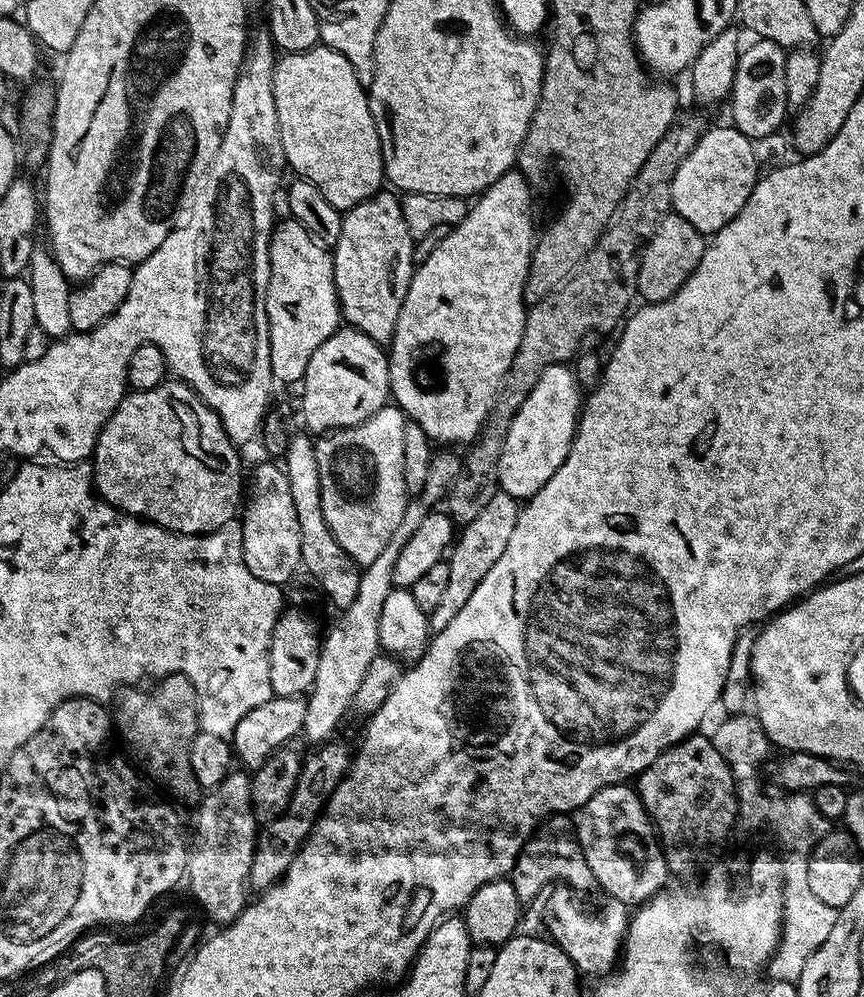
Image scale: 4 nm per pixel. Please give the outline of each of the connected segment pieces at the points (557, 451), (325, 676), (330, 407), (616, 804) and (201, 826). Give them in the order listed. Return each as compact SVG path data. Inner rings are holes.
M555 364L540 375L514 422L510 422L506 446L502 446L502 462L498 462L499 491L510 494L518 502L527 502L554 478L558 466L566 462L566 454L576 436L581 407L582 388L568 364Z
M440 450L435 453L430 462L430 476L426 478L426 486L418 494L418 498L409 499L406 510L402 514L402 522L398 522L398 530L390 534L390 542L386 542L382 554L374 558L374 562L363 565L360 581L358 582L358 594L354 602L346 606L339 613L340 616L332 624L329 632L323 633L320 641L320 653L318 654L318 674L314 674L311 692L306 699L306 722L303 735L309 736L316 742L324 742L333 735L332 731L340 724L344 714L348 714L352 705L354 694L358 694L358 686L362 686L362 678L366 678L366 670L370 670L370 662L374 662L376 656L381 655L382 649L378 642L378 618L382 618L382 606L386 604L386 594L392 591L394 585L394 562L398 560L398 554L402 552L402 546L410 540L414 530L418 530L422 518L430 510L430 506L445 499L449 486L460 473L461 457L455 456L455 451Z
M341 326L314 350L300 390L300 416L309 433L323 434L335 428L358 426L389 403L392 387L388 353L357 328Z
M627 783L611 784L598 790L574 816L575 838L579 841L597 885L600 888L604 887L611 899L620 900L629 906L643 904L645 900L661 891L667 885L664 883L670 880L664 849L661 846L646 846L646 848L642 846L642 840L648 842L650 834L656 834L656 827L653 826L652 819L649 818L647 810L642 806L640 795L636 793L635 787L629 786Z
M233 770L228 773L226 778L222 778L222 782L218 782L218 786L214 786L210 791L201 799L196 812L196 837L191 837L190 851L188 854L188 866L186 869L186 884L192 887L192 896L198 903L204 907L204 912L212 920L217 920L217 925L223 926L232 923L236 919L238 913L242 911L246 903L246 897L244 897L244 890L249 887L249 876L251 874L251 862L255 857L256 842L258 835L258 825L256 822L256 815L252 809L252 777L247 771Z

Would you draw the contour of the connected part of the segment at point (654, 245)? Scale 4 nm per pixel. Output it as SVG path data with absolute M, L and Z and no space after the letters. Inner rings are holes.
M671 211L658 222L654 234L648 240L644 248L642 262L638 266L638 282L636 291L641 301L653 304L670 298L694 274L698 262L702 262L704 245L706 243L705 233L694 230L686 218L679 216L677 212Z

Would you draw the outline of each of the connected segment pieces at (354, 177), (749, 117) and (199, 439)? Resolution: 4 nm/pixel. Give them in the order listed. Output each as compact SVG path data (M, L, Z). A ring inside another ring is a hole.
M317 46L305 52L289 52L281 55L276 61L276 69L274 70L274 78L272 79L272 93L274 94L276 113L278 114L278 126L280 127L284 158L287 167L291 169L291 171L293 168L293 170L296 171L295 175L299 177L299 179L314 182L314 186L318 186L318 190L322 190L322 194L326 197L326 202L330 202L330 206L341 210L358 206L366 198L373 196L375 192L381 191L382 185L386 180L384 174L384 159L382 158L382 150L380 149L378 130L374 126L374 118L372 117L370 106L368 105L368 93L365 85L358 82L358 74L354 74L354 66L350 66L350 62L346 62L346 58L342 58L342 54L338 54L333 48Z
M759 38L741 51L738 66L734 74L734 82L730 93L732 104L731 127L753 142L772 136L785 124L790 116L790 105L786 98L786 58L788 52L778 42L770 42Z
M168 378L154 390L129 391L112 411L90 457L92 487L101 500L127 516L138 516L180 536L207 536L237 519L241 511L246 476L240 473L240 452L226 434L219 414L206 406L189 384Z

